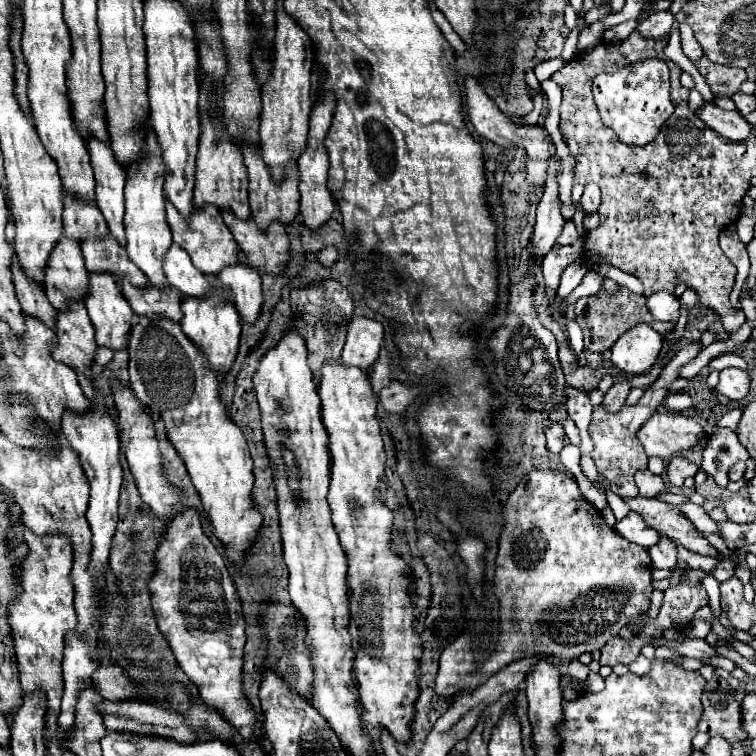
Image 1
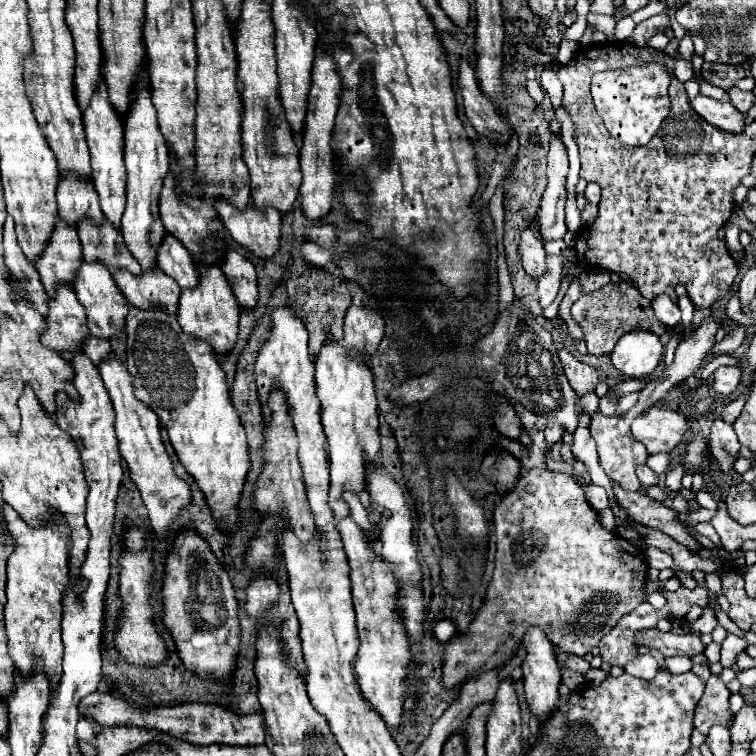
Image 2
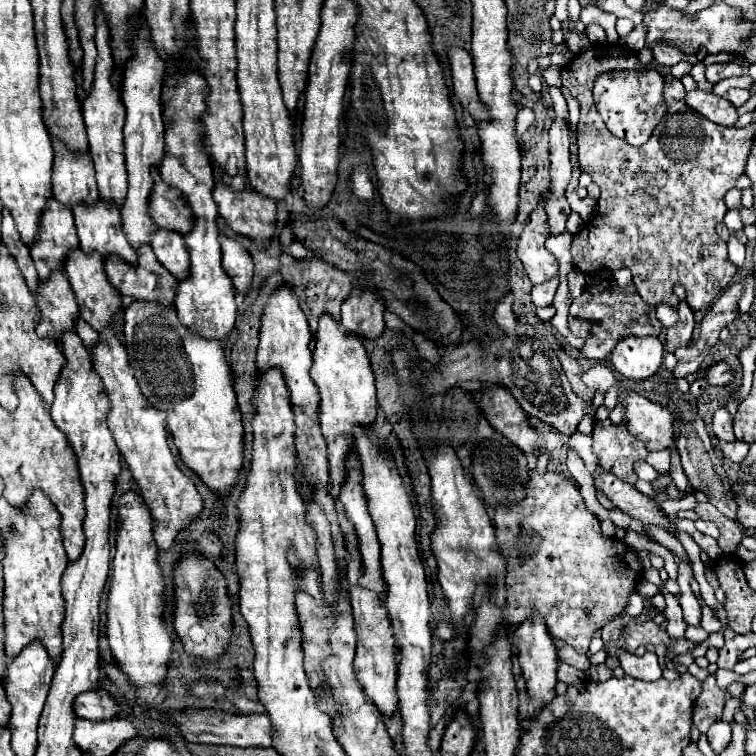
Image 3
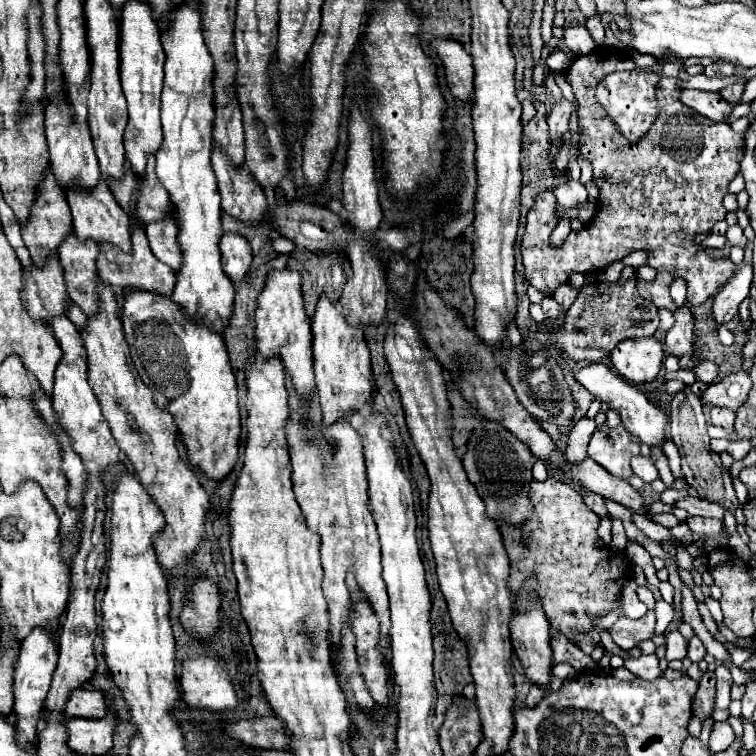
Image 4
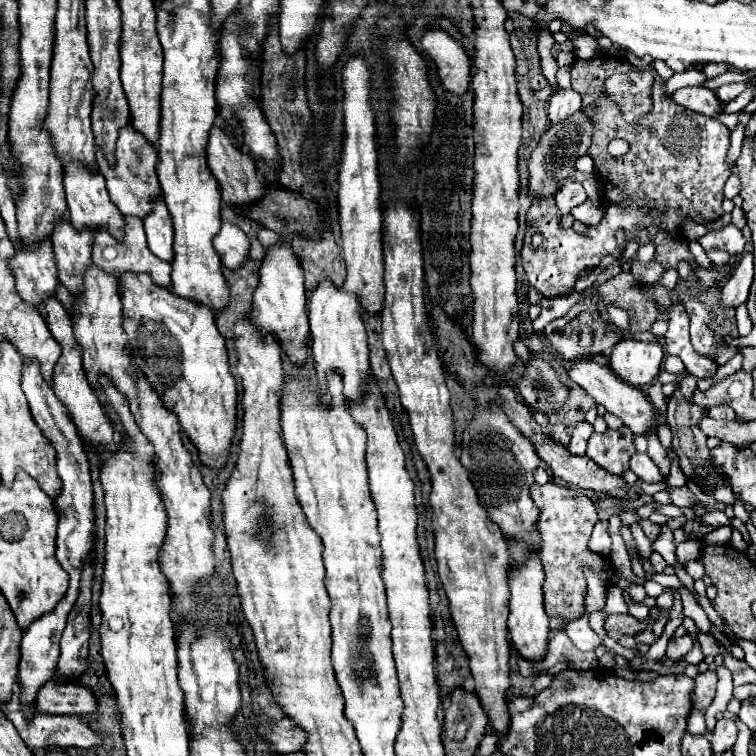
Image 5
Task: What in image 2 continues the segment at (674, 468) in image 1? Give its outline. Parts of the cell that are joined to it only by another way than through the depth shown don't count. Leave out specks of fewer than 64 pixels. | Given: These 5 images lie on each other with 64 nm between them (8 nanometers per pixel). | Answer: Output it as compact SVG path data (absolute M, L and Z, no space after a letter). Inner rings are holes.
M683 463L673 464L673 468L676 468L676 471L670 470L666 474L665 485L670 491L678 491L682 487L682 477L687 473L685 468L682 466Z

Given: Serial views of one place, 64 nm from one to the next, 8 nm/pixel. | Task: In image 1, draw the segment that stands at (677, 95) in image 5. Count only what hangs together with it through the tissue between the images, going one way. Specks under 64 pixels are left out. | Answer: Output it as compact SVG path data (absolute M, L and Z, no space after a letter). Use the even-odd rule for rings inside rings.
M704 102L696 114L706 126L710 126L712 130L716 130L732 142L744 140L752 128L738 110L722 110L714 102Z

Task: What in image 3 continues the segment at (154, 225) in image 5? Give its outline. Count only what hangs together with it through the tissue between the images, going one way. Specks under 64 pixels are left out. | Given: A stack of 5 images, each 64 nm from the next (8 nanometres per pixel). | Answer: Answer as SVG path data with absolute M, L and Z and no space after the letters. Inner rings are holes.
M158 228L152 236L152 250L156 258L160 258L162 266L172 270L178 280L188 274L188 252L178 232Z

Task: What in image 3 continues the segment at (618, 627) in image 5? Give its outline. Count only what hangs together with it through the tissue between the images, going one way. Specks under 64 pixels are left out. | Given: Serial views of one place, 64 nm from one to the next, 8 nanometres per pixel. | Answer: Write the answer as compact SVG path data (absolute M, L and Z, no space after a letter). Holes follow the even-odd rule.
M654 620L648 622L632 622L630 626L622 628L622 638L630 638L630 644L626 644L628 652L634 652L638 646L642 644L658 644L664 642L666 646L670 646L670 638L666 632L658 630L658 624Z

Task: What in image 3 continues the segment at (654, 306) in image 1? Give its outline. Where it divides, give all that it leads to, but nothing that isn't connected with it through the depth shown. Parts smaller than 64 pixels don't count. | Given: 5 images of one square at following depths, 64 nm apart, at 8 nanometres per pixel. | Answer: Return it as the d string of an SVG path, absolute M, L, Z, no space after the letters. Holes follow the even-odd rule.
M658 304L656 312L658 312L658 320L662 322L664 328L670 328L678 322L678 312L674 308L668 308L668 304Z

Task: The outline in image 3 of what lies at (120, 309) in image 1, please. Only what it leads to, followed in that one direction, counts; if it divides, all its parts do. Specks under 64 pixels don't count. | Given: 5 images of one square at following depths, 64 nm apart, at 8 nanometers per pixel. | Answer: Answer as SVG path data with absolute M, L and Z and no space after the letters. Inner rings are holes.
M80 248L72 250L66 260L64 260L64 270L68 274L70 286L74 290L78 308L80 308L80 316L94 328L94 330L102 330L108 322L114 322L114 314L120 308L120 296L114 294L114 288L110 286L104 270L102 270L102 256L92 252L92 254L84 254Z

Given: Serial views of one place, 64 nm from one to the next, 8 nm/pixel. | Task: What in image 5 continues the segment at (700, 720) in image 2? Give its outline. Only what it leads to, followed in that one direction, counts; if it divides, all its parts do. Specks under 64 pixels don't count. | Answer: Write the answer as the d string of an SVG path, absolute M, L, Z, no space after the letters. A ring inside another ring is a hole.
M704 672L694 678L694 692L692 692L692 706L696 710L706 710L716 692L716 672Z

